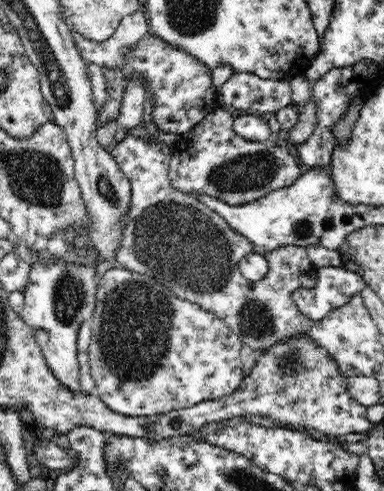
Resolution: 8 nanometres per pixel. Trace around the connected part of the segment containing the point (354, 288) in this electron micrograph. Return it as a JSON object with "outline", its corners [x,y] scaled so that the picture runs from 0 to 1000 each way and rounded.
{"outline":[[[839,544],[826,550],[826,572],[813,587],[773,587],[758,605],[797,648],[839,652],[865,631],[906,619],[953,582],[930,554],[896,544]]]}

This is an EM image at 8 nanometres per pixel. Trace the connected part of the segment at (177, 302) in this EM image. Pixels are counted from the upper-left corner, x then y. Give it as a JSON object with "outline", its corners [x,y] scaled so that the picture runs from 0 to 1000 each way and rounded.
{"outline":[[[292,546],[263,562],[250,595],[245,640],[240,640],[240,650],[229,658],[237,664],[232,745],[240,772],[247,780],[245,800],[292,839],[307,839],[323,847],[370,849],[495,831],[531,815],[557,815],[560,811],[578,811],[578,807],[609,800],[628,786],[630,774],[638,770],[630,760],[630,733],[625,731],[625,715],[633,701],[625,686],[602,668],[594,668],[589,658],[568,648],[560,635],[526,629],[516,617],[500,617],[474,609],[474,605],[464,605],[417,570],[380,558],[365,558],[359,552]]]}

